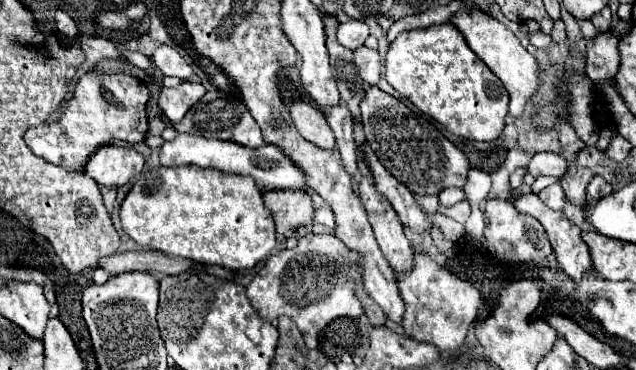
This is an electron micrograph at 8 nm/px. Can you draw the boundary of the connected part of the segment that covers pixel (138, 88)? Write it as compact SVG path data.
M95 75L93 81L77 81L67 109L57 123L37 125L25 131L25 143L29 149L67 171L83 171L89 157L105 145L125 141L129 145L141 143L147 137L147 105L149 89L133 75Z

